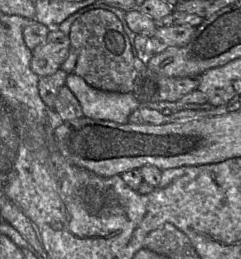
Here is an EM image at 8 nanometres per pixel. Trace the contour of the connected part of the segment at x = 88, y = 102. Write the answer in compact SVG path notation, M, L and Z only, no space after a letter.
M71 48L60 69L68 73L65 85L79 101L83 116L119 124L128 123L129 115L141 105L135 95L132 92L109 92L90 86L82 77L73 73L76 63L77 53Z

